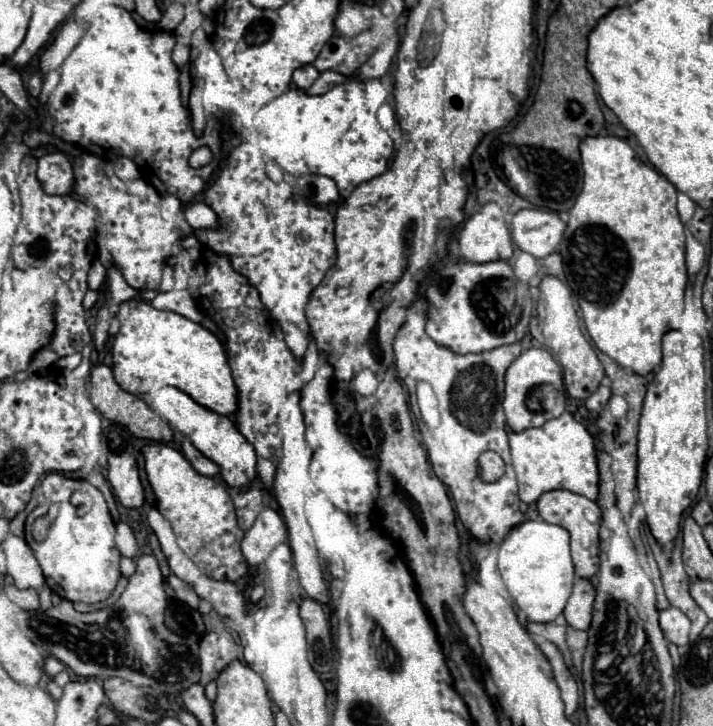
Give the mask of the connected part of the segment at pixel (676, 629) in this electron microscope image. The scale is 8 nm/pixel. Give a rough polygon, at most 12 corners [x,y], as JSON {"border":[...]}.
{"border":[[676,607],[660,611],[662,633],[674,645],[688,645],[690,619]]}

